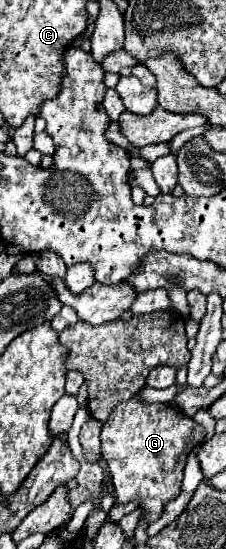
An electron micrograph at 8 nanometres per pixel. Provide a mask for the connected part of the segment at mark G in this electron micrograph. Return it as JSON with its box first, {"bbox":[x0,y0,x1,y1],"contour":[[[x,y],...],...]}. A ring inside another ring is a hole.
{"bbox":[101,397,205,521],"contour":[[[135,397],[119,405],[101,429],[101,457],[109,465],[115,505],[137,501],[141,521],[157,521],[165,505],[179,495],[185,459],[191,447],[203,437],[205,431],[201,425],[197,425],[191,417],[173,411],[173,407],[165,403],[145,405]]]}

